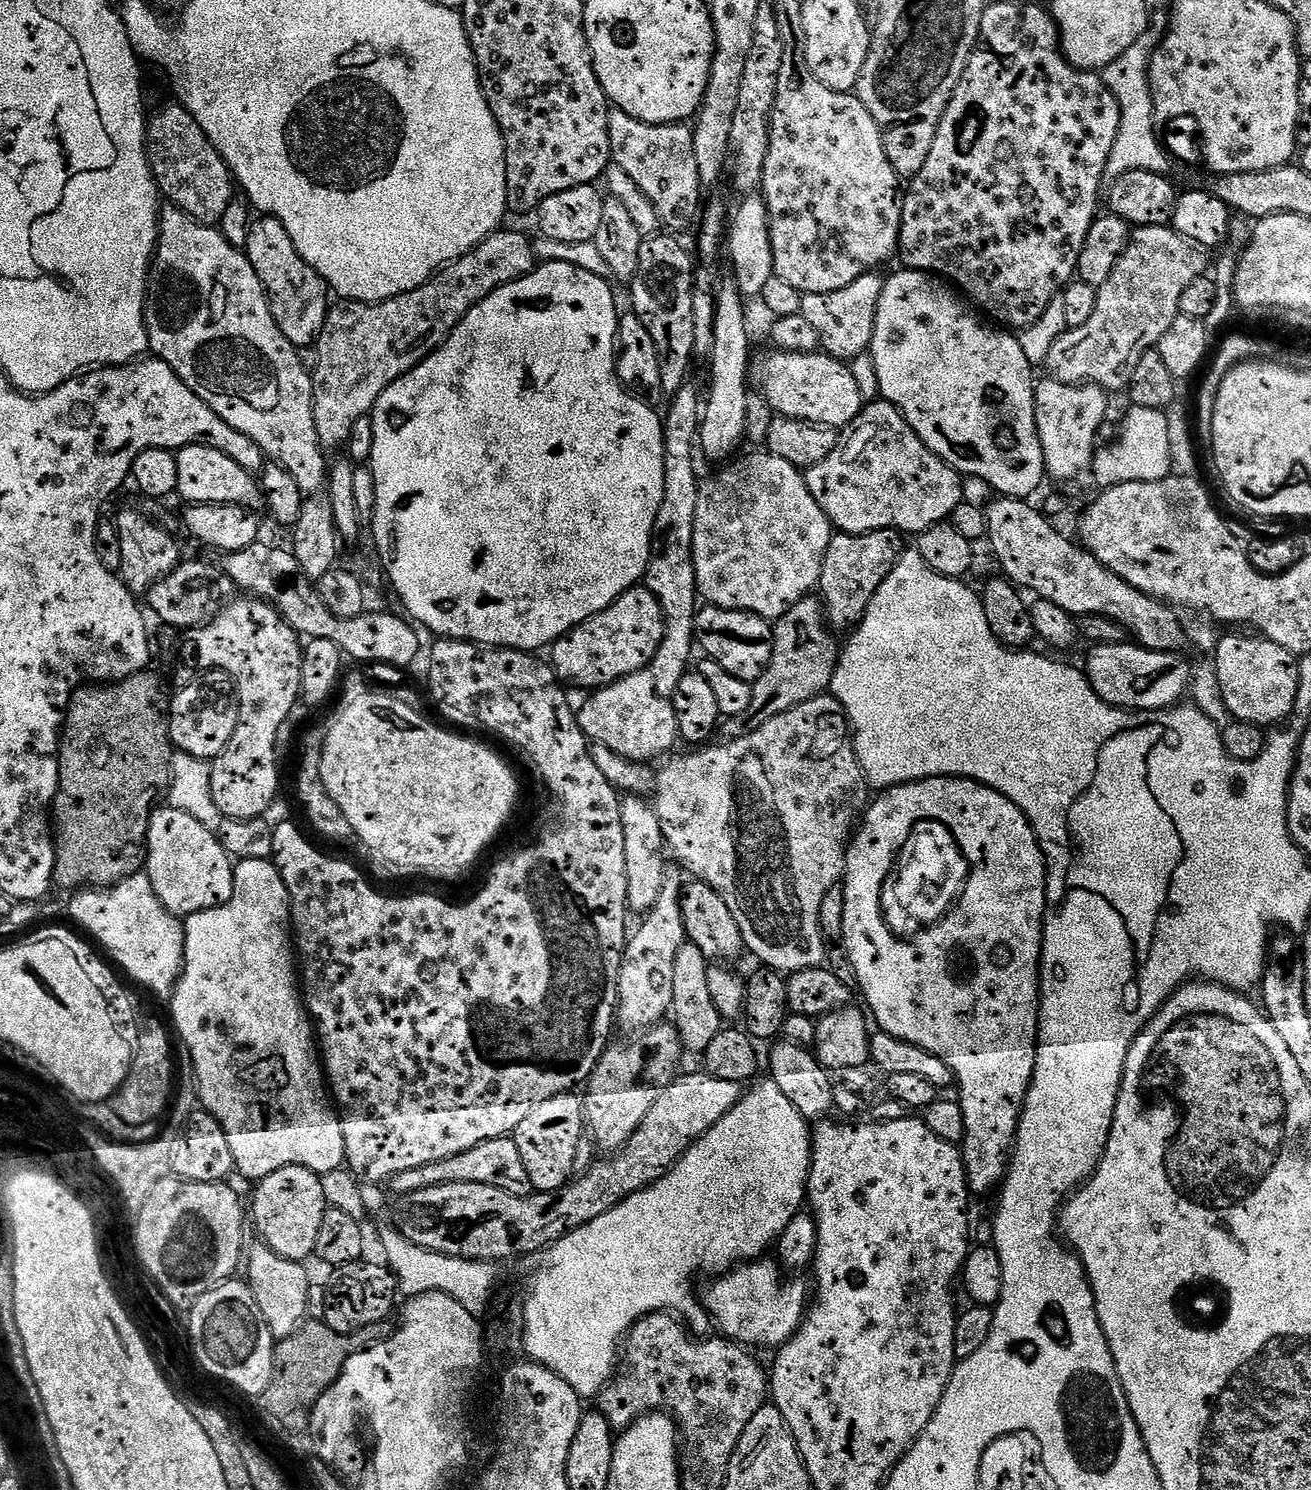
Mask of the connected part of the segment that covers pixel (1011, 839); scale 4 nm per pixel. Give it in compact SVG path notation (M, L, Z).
M931 776L929 780L899 784L897 788L881 791L877 796L880 797L869 806L864 821L862 816L847 845L842 873L844 909L840 936L844 940L848 964L868 1003L867 1011L872 1020L876 1019L875 1027L879 1031L910 1042L946 1062L955 1087L960 1087L958 1103L964 1111L964 1124L1015 1126L1019 1119L1019 1100L1031 1079L1035 1060L1034 1009L1038 1004L1038 961L1046 907L1046 865L1040 853L1040 843L1036 841L1036 832L1022 810L1014 806L1014 802L985 784L979 784L977 780L961 780L959 776Z

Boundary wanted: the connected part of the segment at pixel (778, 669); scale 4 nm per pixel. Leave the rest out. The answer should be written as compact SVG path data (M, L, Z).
M816 598L800 600L788 613L775 621L772 630L772 657L759 678L751 681L752 693L750 704L744 712L745 717L757 716L755 719L760 722L769 720L802 702L812 700L829 687L832 671L836 668L838 659L838 644L832 641L830 633L824 632L824 623L826 623L824 610L821 601Z

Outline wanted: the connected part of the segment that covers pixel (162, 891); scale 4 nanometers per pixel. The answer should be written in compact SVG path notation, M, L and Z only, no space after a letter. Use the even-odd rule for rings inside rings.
M153 807L147 813L146 855L143 857L143 871L154 894L166 911L177 918L215 908L229 891L233 861L222 850L215 831L209 825L198 822L198 818L190 818L190 814L177 808L160 807Z

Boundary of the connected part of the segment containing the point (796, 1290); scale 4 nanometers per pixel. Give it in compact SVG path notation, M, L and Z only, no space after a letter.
M757 1258L741 1263L731 1270L717 1275L716 1280L704 1292L702 1307L720 1327L719 1335L741 1346L757 1344L760 1348L779 1349L802 1322L808 1292L800 1280L780 1281L781 1269L775 1263Z

